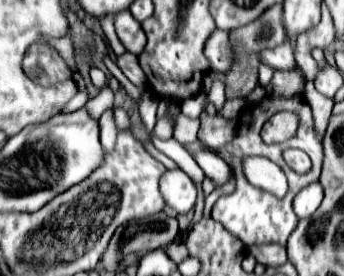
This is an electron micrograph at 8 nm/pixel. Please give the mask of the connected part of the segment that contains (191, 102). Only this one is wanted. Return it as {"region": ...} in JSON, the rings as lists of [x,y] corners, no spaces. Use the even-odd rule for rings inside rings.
{"region":[[[200,91],[198,95],[194,95],[182,103],[182,113],[186,117],[200,117],[200,113],[206,105],[208,105],[208,93]]]}

